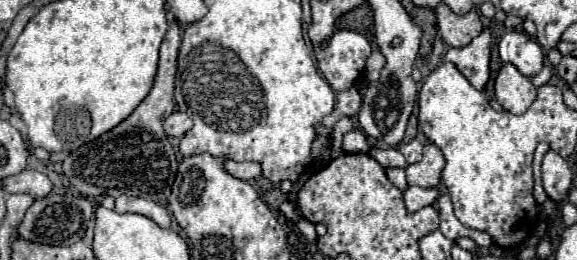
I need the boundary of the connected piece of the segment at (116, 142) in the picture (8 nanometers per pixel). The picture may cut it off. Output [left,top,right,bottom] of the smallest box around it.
[62,24,180,204]

